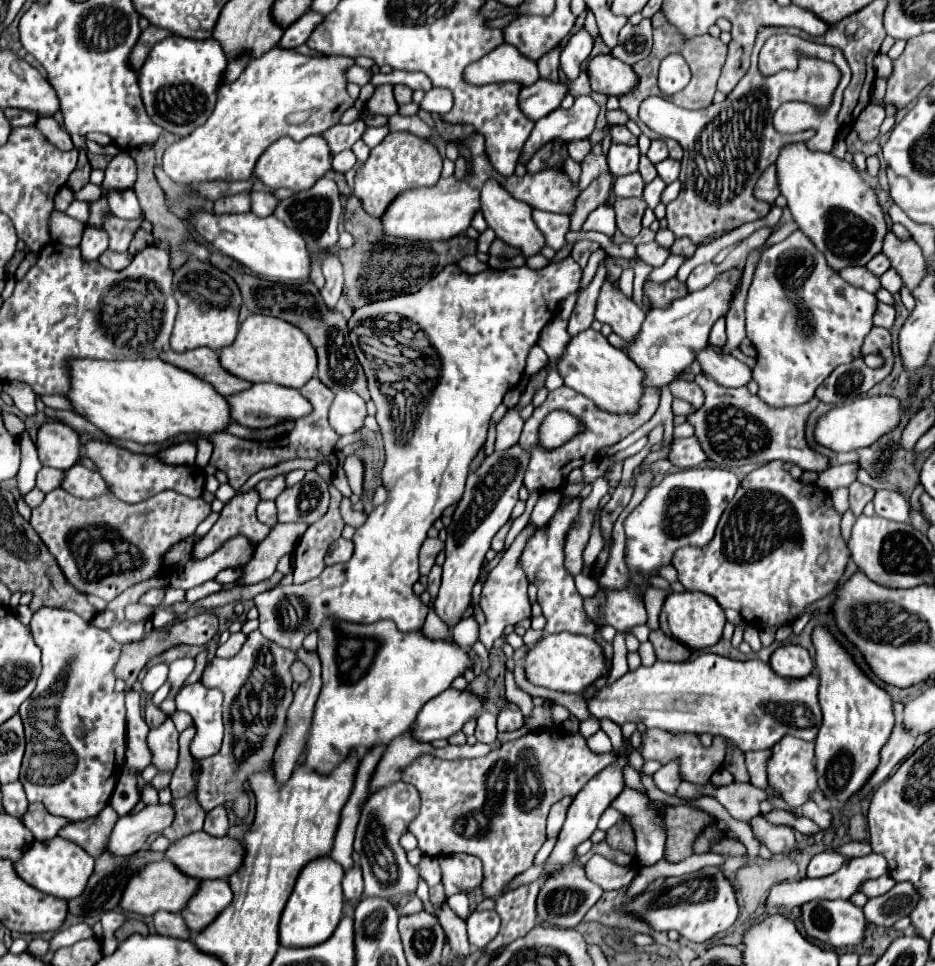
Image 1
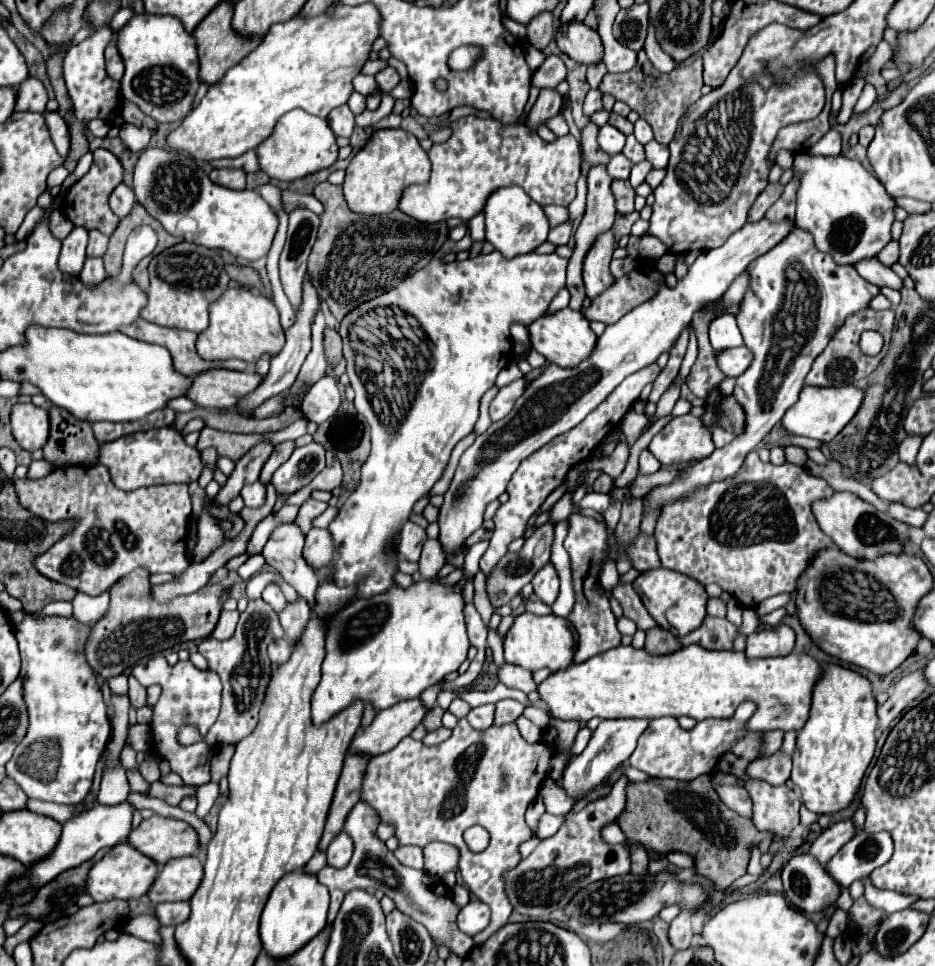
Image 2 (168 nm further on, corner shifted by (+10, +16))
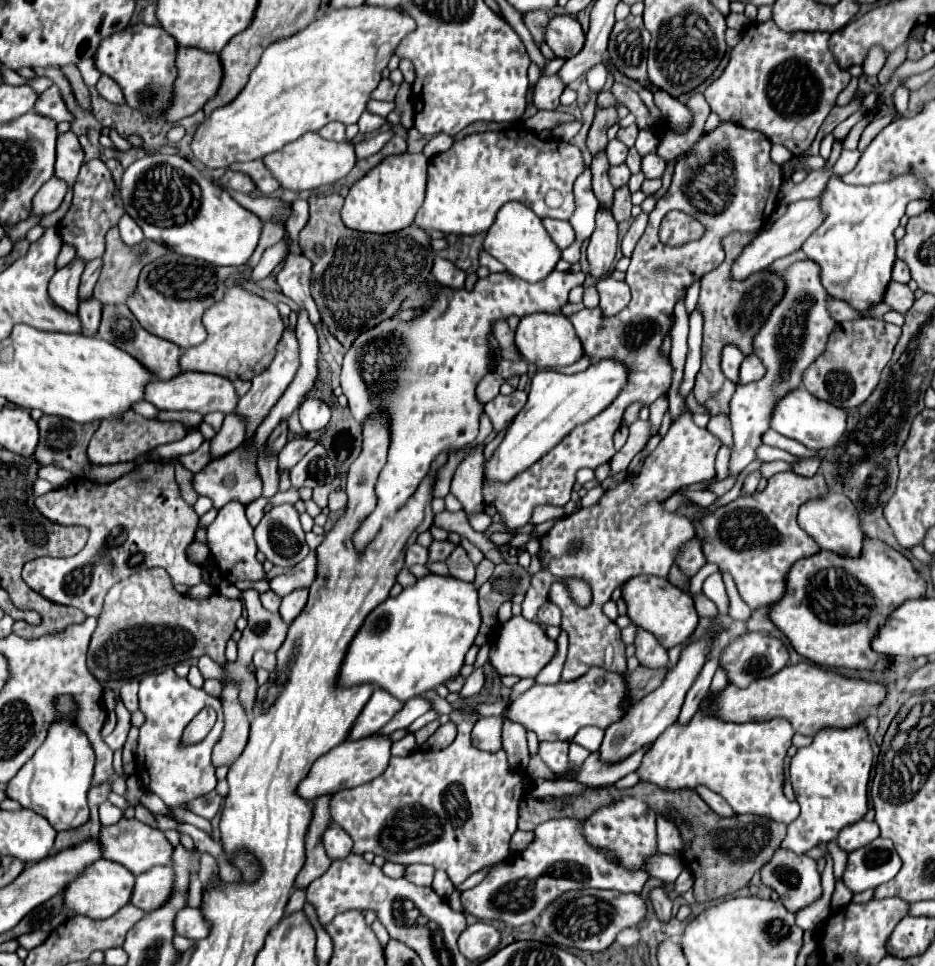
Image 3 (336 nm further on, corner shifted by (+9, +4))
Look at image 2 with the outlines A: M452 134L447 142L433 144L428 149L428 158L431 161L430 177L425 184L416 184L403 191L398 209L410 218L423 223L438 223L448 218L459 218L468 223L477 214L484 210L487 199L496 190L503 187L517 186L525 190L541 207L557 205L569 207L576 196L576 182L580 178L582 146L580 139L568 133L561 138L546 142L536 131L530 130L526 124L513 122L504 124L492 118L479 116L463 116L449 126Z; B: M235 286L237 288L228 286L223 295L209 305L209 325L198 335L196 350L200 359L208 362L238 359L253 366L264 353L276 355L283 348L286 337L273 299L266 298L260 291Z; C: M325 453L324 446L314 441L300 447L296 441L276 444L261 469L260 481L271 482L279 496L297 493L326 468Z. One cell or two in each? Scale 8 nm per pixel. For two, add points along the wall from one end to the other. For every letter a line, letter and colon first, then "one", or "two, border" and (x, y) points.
A: one
B: one
C: two, border (296, 447), (272, 474), (270, 481)

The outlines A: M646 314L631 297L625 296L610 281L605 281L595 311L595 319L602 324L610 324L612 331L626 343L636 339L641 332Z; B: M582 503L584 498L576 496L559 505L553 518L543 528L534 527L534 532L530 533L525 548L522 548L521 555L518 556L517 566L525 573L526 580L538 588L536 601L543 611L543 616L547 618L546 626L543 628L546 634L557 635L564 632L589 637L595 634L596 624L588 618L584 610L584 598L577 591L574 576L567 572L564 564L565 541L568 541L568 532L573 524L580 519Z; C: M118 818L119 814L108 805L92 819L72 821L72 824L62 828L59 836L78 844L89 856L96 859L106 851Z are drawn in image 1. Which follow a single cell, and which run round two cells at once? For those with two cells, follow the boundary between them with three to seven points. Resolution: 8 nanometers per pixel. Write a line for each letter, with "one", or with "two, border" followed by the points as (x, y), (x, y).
A: one
B: one
C: one

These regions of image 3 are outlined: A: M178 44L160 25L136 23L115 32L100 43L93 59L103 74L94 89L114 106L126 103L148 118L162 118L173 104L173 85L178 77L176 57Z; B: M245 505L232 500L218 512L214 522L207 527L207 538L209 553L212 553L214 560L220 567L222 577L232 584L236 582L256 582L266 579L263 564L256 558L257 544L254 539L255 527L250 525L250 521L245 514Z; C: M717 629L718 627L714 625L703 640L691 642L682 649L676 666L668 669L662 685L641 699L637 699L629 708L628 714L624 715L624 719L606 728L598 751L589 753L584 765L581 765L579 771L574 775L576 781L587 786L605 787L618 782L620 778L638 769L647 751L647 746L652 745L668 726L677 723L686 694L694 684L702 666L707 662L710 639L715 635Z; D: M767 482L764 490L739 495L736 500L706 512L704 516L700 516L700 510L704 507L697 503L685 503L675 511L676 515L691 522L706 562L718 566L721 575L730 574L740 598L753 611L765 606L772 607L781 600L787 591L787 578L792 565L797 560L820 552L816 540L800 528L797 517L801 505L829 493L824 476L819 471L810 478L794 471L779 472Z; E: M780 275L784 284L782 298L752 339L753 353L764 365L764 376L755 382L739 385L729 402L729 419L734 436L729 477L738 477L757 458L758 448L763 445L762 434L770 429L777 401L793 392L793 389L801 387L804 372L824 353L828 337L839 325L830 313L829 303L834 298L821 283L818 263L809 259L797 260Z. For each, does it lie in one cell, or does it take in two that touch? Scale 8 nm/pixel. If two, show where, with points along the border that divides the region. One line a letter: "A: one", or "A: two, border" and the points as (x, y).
A: two, border (103, 75), (106, 73), (114, 80), (120, 88), (125, 102)
B: one
C: two, border (646, 746), (637, 748), (629, 756), (615, 763), (604, 761), (598, 755), (598, 751)
D: one
E: one

